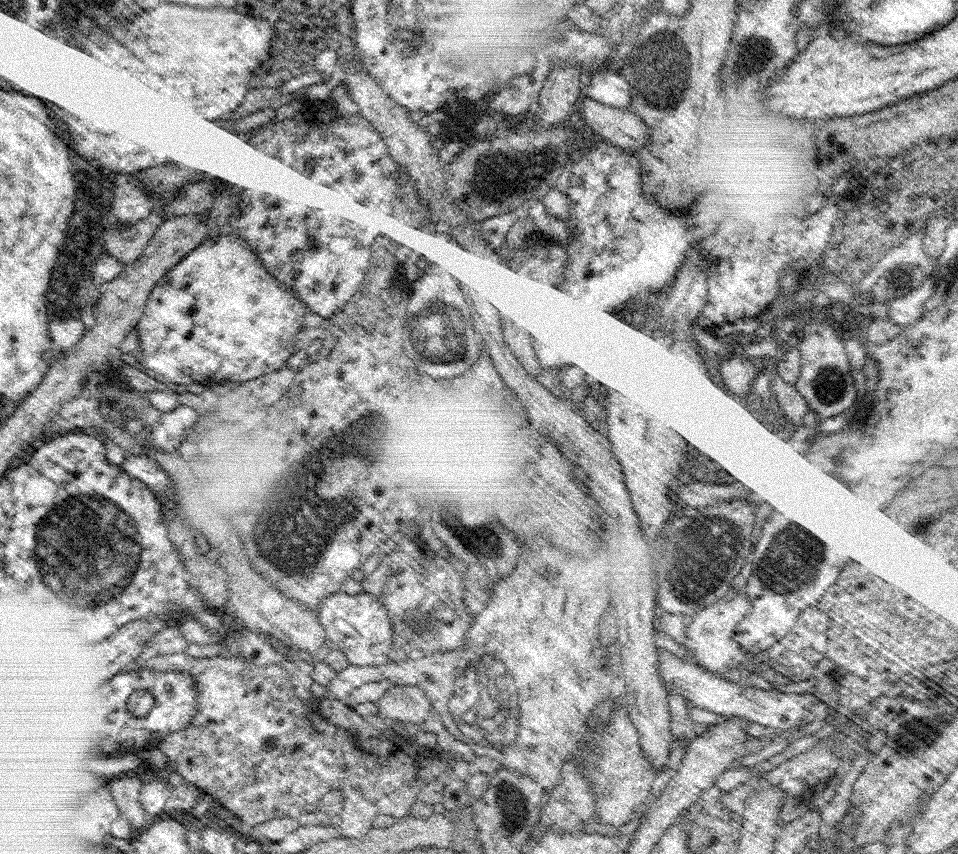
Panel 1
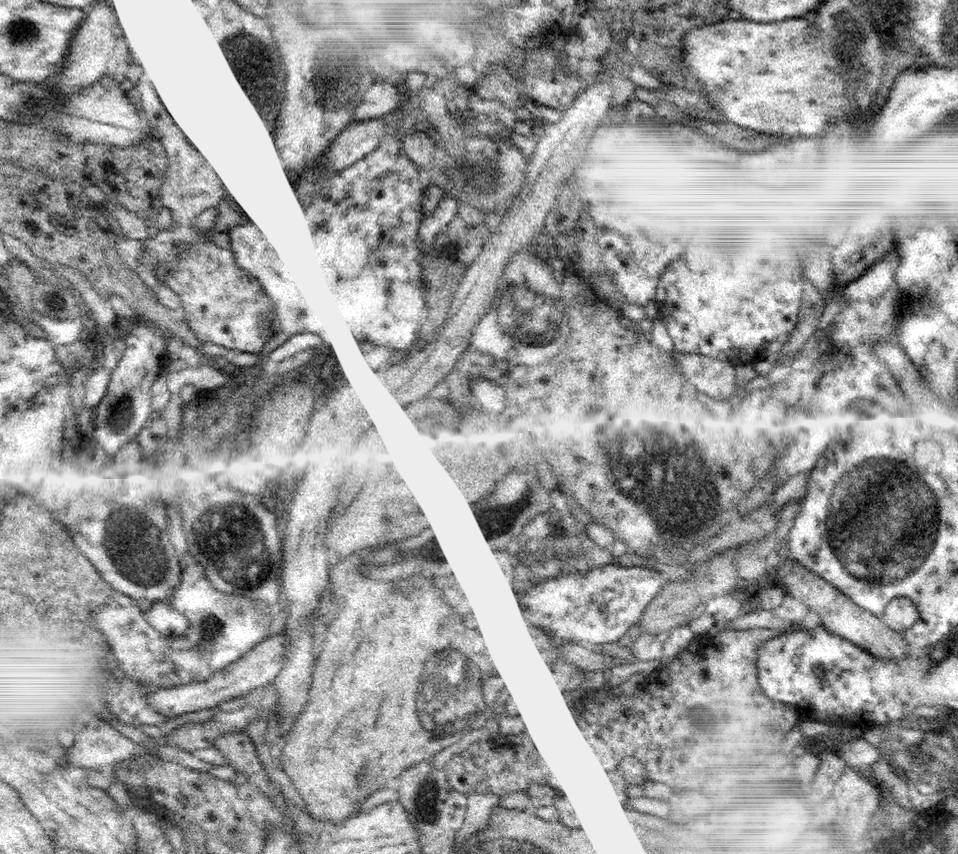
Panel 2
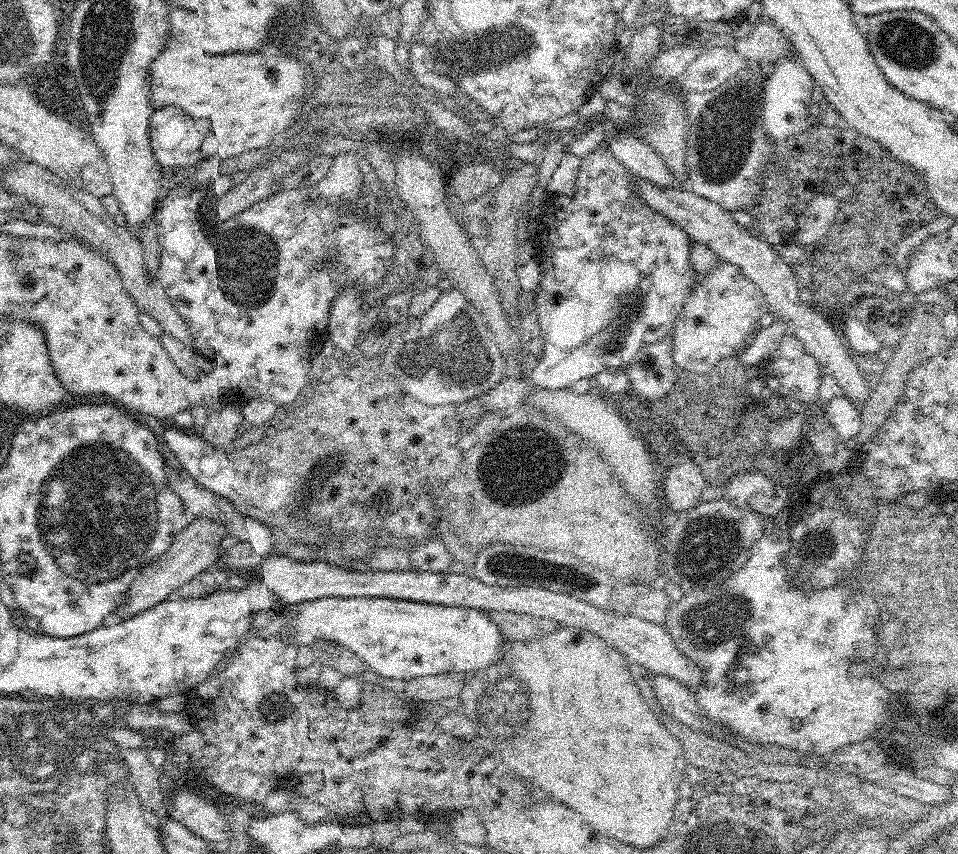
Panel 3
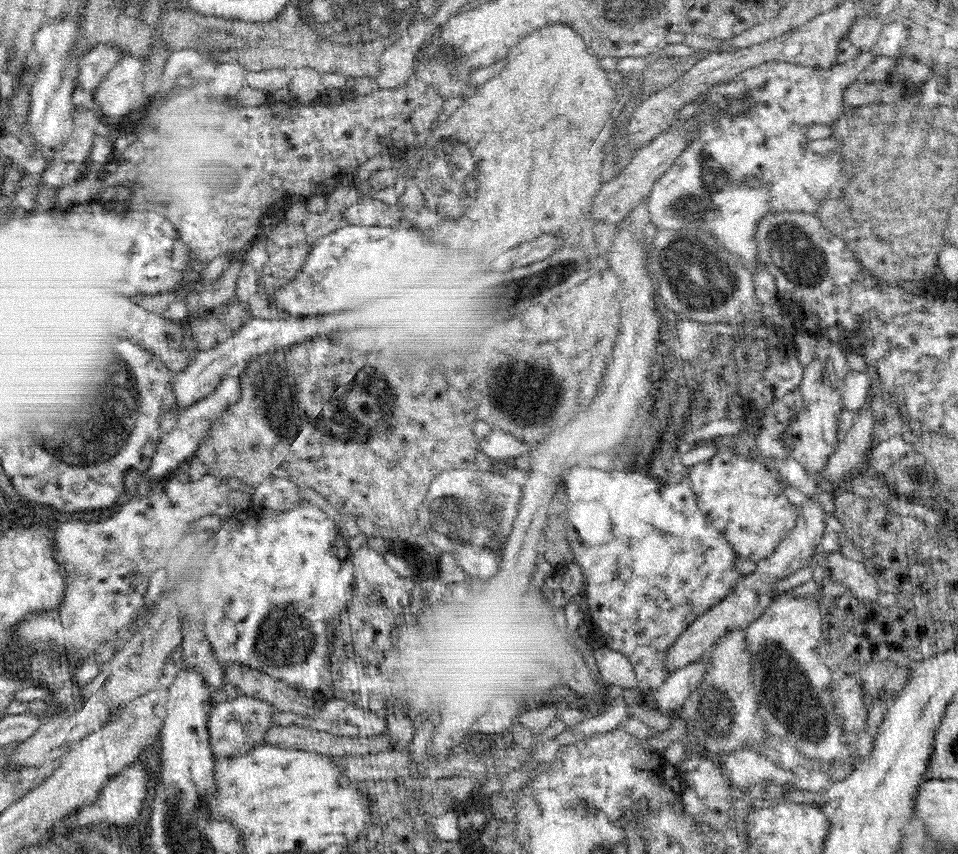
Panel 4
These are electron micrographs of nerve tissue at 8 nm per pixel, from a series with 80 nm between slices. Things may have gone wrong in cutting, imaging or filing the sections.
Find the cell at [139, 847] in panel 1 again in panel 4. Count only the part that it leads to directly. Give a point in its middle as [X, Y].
[122, 90]

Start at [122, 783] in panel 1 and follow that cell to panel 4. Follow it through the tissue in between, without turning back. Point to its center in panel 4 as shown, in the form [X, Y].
[76, 149]

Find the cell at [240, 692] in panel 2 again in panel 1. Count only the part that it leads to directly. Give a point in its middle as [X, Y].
[784, 711]

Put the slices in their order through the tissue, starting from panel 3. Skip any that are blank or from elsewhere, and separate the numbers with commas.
3, 4, 2, 1

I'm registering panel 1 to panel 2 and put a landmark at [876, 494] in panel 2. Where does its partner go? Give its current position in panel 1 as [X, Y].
[93, 524]

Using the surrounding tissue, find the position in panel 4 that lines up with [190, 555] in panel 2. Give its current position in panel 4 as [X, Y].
[740, 255]

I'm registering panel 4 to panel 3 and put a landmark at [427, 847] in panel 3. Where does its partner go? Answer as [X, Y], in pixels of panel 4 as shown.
[348, 54]

